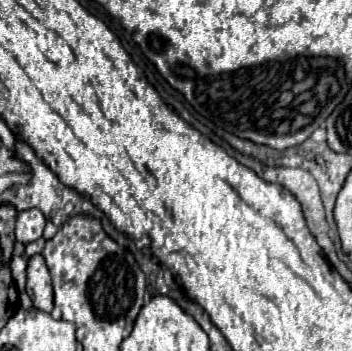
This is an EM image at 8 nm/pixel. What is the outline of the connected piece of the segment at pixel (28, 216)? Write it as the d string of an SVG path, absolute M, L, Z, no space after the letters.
M30 208L18 214L16 220L16 240L22 244L30 244L42 236L46 226L46 218L38 208Z

